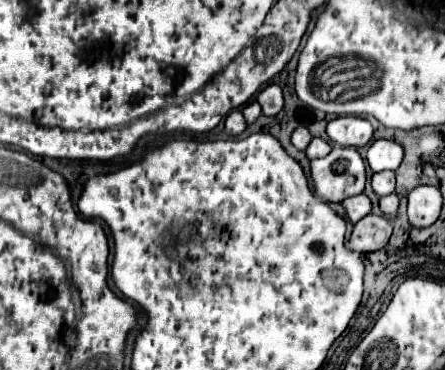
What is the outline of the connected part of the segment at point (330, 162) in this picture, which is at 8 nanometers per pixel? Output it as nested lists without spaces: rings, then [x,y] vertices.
[[[333,147],[323,159],[311,161],[315,193],[329,203],[341,203],[365,189],[365,163],[353,147]]]

